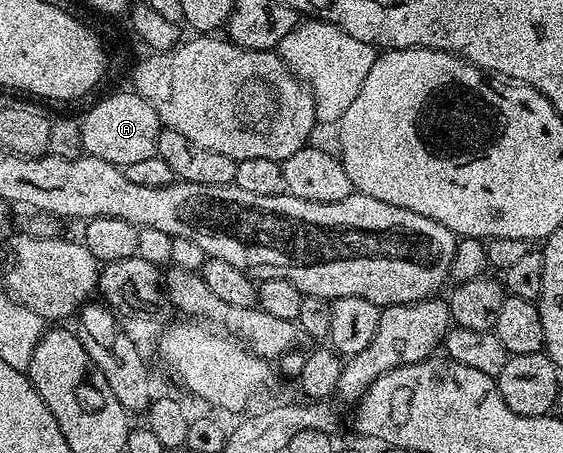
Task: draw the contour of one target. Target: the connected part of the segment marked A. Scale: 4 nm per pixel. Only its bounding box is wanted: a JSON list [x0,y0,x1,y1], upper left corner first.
[80,90,163,169]

